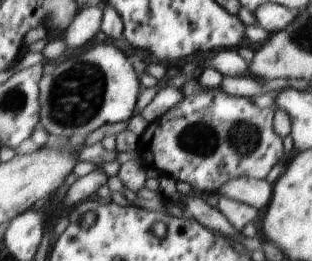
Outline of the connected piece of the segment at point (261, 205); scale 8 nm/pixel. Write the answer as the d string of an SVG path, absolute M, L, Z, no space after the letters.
M241 176L230 179L220 187L217 194L252 205L257 209L265 209L272 200L274 186L273 183L269 183L265 179Z

